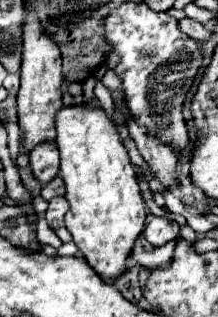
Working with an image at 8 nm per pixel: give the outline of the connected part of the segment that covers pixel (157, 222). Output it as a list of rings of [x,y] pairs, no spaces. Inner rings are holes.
[[[150,217],[148,225],[144,229],[144,237],[154,247],[160,247],[160,245],[176,239],[178,231],[180,231],[180,225],[176,221],[168,221],[168,219],[162,219],[162,217]]]

